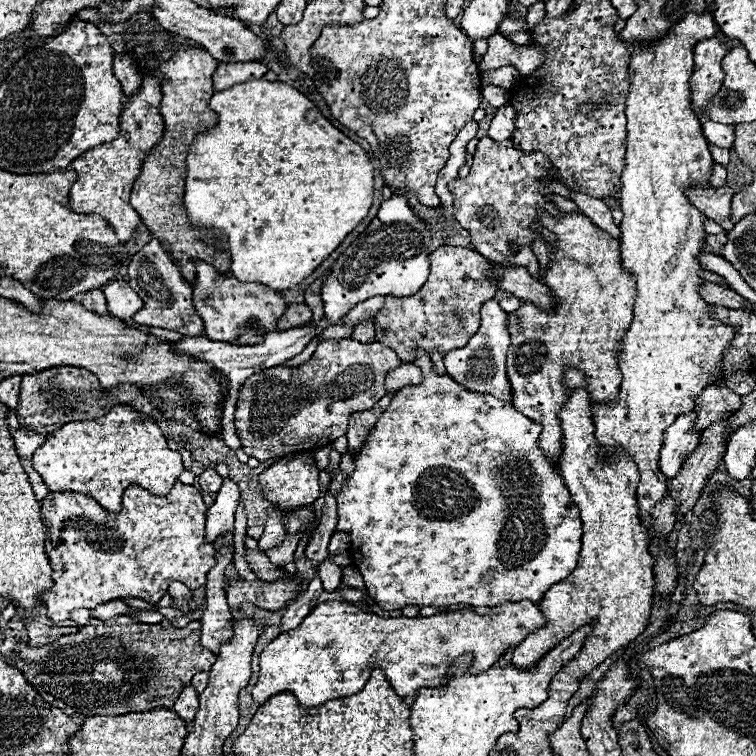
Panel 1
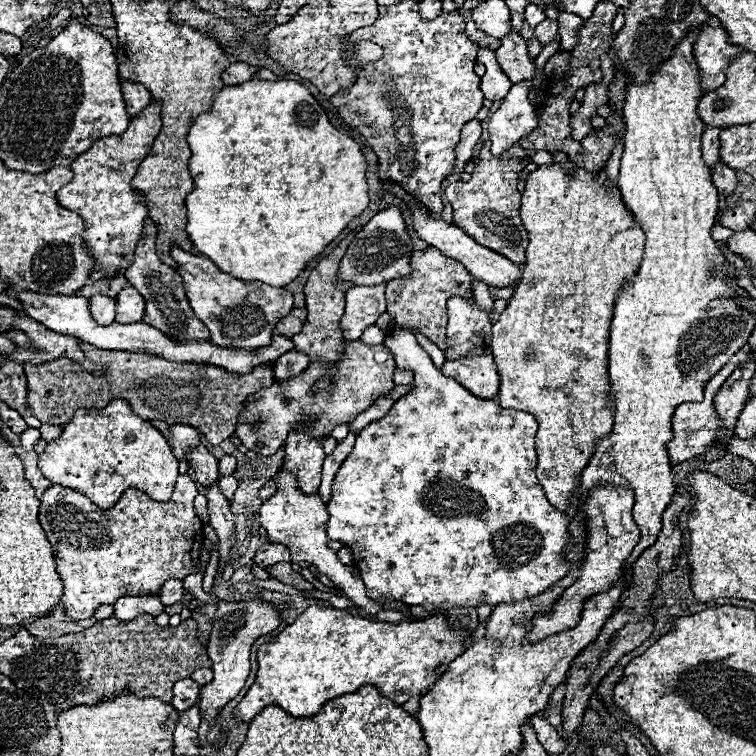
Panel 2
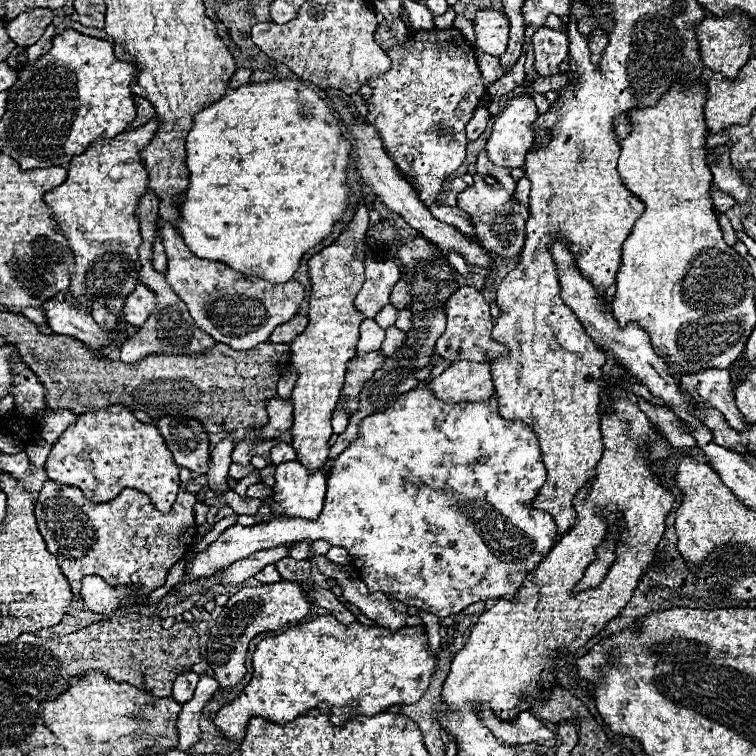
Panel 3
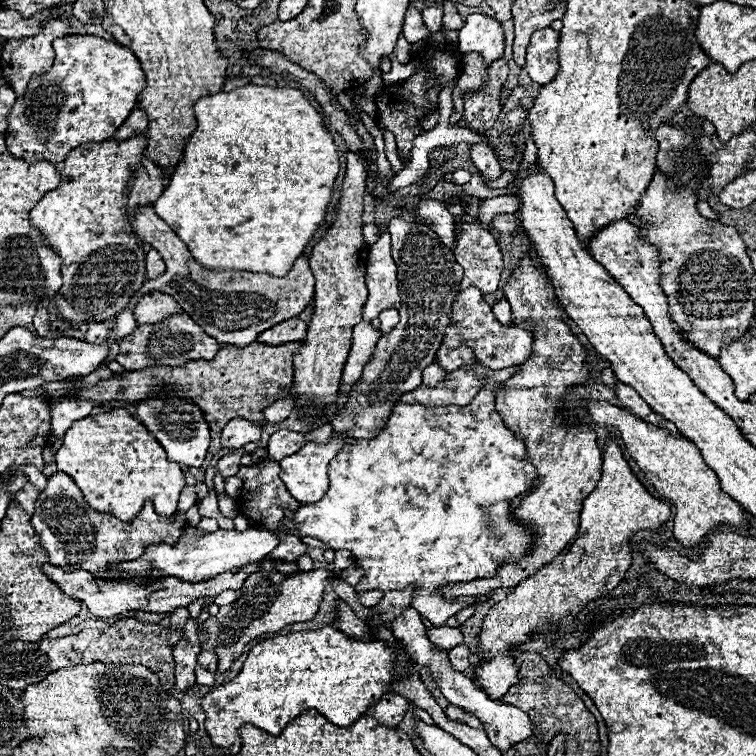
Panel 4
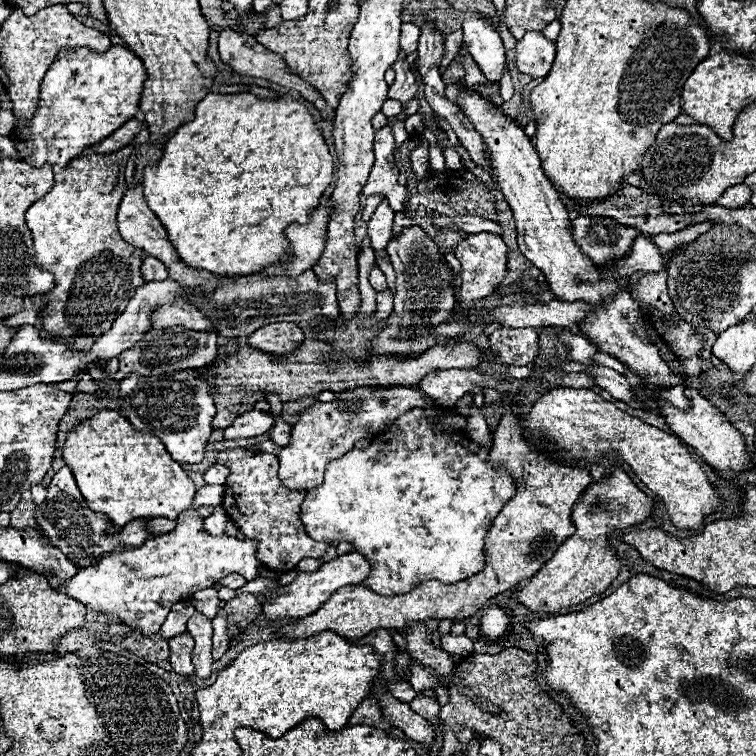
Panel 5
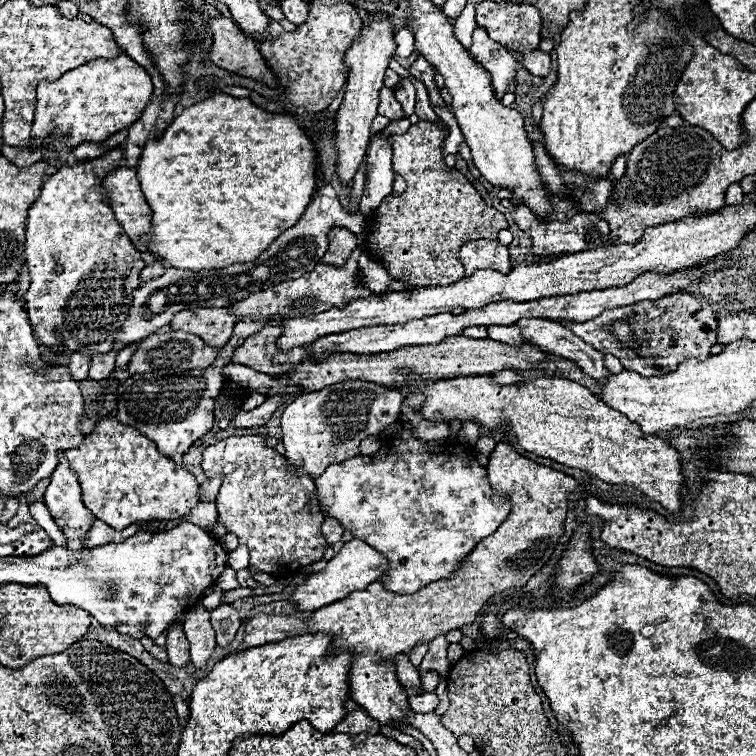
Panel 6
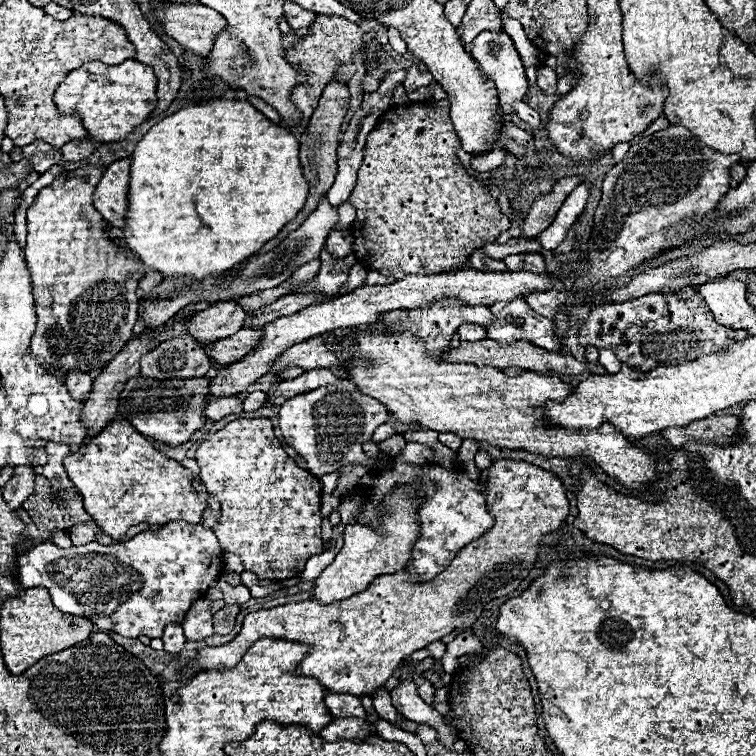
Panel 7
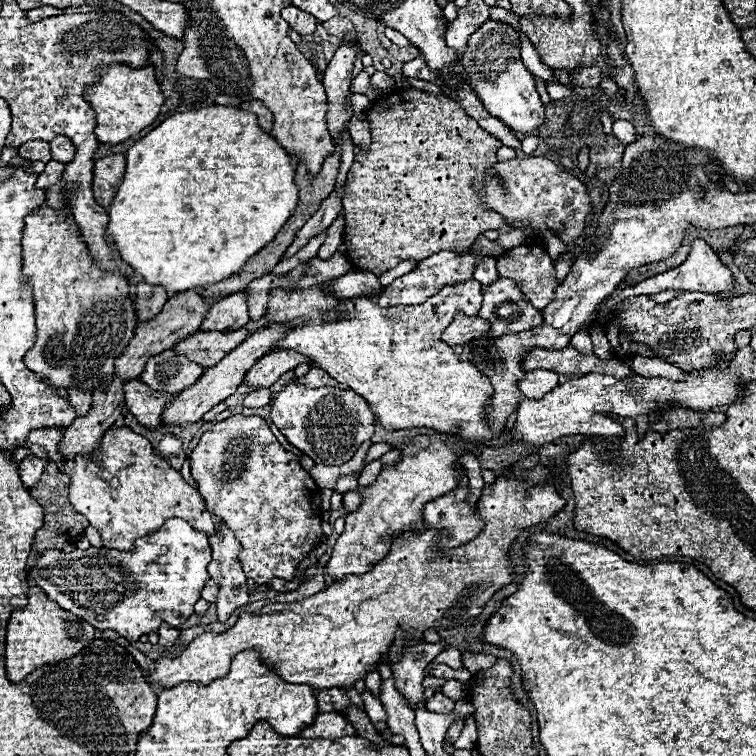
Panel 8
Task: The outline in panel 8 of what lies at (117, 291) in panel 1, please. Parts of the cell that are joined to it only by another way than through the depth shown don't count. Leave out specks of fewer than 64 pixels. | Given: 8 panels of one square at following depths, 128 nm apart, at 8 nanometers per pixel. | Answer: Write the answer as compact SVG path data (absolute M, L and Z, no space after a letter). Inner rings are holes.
M236 292L228 298L222 298L216 302L206 318L202 320L200 330L218 330L218 332L234 332L250 322L248 316L248 304L246 304L248 294L246 292Z

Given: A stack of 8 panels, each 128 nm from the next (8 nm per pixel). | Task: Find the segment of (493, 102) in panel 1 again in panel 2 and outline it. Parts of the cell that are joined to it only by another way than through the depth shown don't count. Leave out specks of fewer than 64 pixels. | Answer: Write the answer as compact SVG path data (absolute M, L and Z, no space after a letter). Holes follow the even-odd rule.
M480 48L477 54L477 62L483 63L486 67L486 73L482 76L482 92L486 100L502 100L506 92L510 92L512 82L508 80L500 69L495 52L487 48Z

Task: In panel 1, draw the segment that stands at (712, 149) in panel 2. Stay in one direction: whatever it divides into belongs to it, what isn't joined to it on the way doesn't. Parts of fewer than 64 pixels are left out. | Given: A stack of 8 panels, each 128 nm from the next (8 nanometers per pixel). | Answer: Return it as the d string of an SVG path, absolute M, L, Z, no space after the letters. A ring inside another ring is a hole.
M706 120L702 124L702 130L704 130L704 136L706 136L708 144L720 146L720 148L732 148L732 142L734 142L734 126Z

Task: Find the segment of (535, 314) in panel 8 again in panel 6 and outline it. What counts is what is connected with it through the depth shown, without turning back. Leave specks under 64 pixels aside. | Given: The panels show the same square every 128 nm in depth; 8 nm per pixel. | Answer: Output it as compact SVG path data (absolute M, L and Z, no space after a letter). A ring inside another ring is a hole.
M522 318L516 322L522 330L522 336L542 348L544 352L552 352L556 356L564 356L576 362L588 376L602 382L610 372L602 364L602 352L594 346L578 340L570 330L562 328L554 320L546 318Z

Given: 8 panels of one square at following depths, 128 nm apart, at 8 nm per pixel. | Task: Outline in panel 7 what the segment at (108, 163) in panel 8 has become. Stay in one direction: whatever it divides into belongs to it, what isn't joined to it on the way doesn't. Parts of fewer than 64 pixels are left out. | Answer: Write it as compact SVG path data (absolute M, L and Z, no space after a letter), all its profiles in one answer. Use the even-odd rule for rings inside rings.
M130 158L106 166L94 190L94 208L116 228L122 228L126 216L126 192L130 180Z

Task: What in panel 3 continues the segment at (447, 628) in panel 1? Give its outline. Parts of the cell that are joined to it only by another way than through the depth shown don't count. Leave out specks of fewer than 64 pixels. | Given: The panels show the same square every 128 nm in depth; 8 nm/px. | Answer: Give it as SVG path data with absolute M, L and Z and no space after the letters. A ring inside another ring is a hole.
M312 616L308 622L292 626L280 636L260 640L252 654L252 670L250 684L234 700L222 704L214 718L220 734L236 744L244 740L244 732L252 716L262 716L274 724L286 724L296 716L306 714L310 708L316 708L320 702L326 702L332 724L342 726L358 714L370 716L396 704L412 704L426 692L436 670L436 658L428 652L424 626L406 626L402 632L388 632L388 628L380 626L344 626L334 616Z

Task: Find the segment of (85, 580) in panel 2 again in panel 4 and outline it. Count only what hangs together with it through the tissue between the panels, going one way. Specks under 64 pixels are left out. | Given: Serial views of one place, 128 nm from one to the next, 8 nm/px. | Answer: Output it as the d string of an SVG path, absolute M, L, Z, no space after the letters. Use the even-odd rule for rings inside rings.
M56 472L48 478L46 490L38 496L36 512L32 514L30 522L40 536L40 544L48 552L52 564L62 564L62 568L70 570L82 568L94 576L106 576L106 564L134 560L142 556L146 544L176 544L186 516L158 516L152 504L146 502L134 520L120 522L110 514L92 510L74 480L64 472Z

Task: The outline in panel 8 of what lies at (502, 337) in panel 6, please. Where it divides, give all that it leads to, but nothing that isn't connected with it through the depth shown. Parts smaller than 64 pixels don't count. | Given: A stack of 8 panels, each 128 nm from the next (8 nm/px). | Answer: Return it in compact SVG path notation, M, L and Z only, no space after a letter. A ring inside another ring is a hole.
M466 280L466 282L460 282L460 284L446 284L440 288L438 294L430 296L424 304L418 304L418 306L390 306L390 308L378 308L374 304L372 298L336 298L332 292L326 292L322 284L312 284L308 288L300 288L300 290L282 290L282 288L276 288L276 290L270 290L268 294L268 308L266 308L266 326L272 326L272 322L276 324L286 324L286 322L294 322L294 320L304 320L304 324L300 324L298 328L290 328L288 334L284 334L282 340L276 342L274 348L270 348L270 352L278 352L278 350L294 350L294 352L300 352L304 356L308 356L312 360L314 366L322 368L324 372L328 372L334 380L346 384L348 388L352 388L354 392L358 392L368 404L370 404L370 410L374 412L376 420L386 428L386 430L404 430L404 428L434 428L434 430L440 430L440 432L454 432L458 430L458 434L462 434L464 438L470 438L470 440L492 440L492 446L498 448L498 446L504 446L504 444L510 444L510 434L502 434L498 438L494 438L488 430L488 426L484 424L484 418L482 418L482 406L486 406L486 402L490 400L490 394L492 394L492 386L490 382L486 380L486 376L482 376L482 372L478 372L478 368L474 368L470 362L460 362L458 356L450 350L448 344L444 344L440 340L440 334L442 334L442 328L446 328L446 324L450 324L450 320L454 320L454 312L462 310L466 312L468 316L472 314L478 314L478 304L482 304L482 284L476 282L476 280ZM326 312L338 312L338 314L344 314L342 318L338 320L326 320L324 314Z

